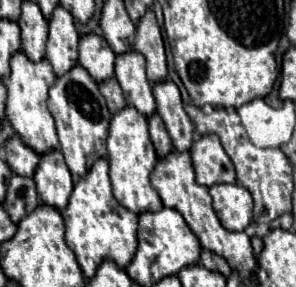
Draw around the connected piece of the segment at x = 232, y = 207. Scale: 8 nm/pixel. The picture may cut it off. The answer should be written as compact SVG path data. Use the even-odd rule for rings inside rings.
M238 184L210 186L212 206L220 224L230 232L242 232L252 222L252 196Z

